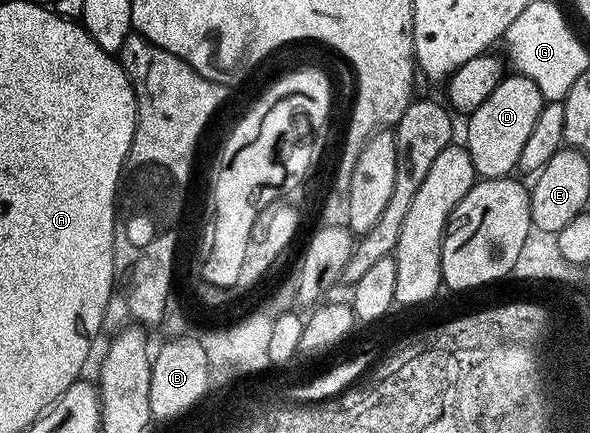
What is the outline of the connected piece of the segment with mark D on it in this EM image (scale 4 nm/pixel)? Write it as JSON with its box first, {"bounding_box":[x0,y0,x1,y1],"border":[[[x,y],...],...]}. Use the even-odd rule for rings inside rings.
{"bounding_box":[464,74,543,180],"border":[[[506,74],[496,90],[480,102],[478,109],[469,113],[464,146],[470,152],[472,166],[479,177],[494,180],[498,176],[510,176],[517,169],[520,150],[524,150],[524,142],[528,142],[528,134],[532,134],[536,118],[540,118],[543,103],[540,90],[530,78]]]}

